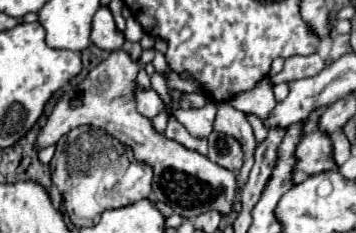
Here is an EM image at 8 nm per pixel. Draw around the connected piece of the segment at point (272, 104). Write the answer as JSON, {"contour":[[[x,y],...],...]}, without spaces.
{"contour":[[[265,77],[261,79],[251,91],[257,91],[257,103],[255,103],[255,111],[257,111],[257,117],[261,121],[269,119],[273,109],[277,107],[277,99],[273,95],[273,85],[271,85],[271,77]]]}

